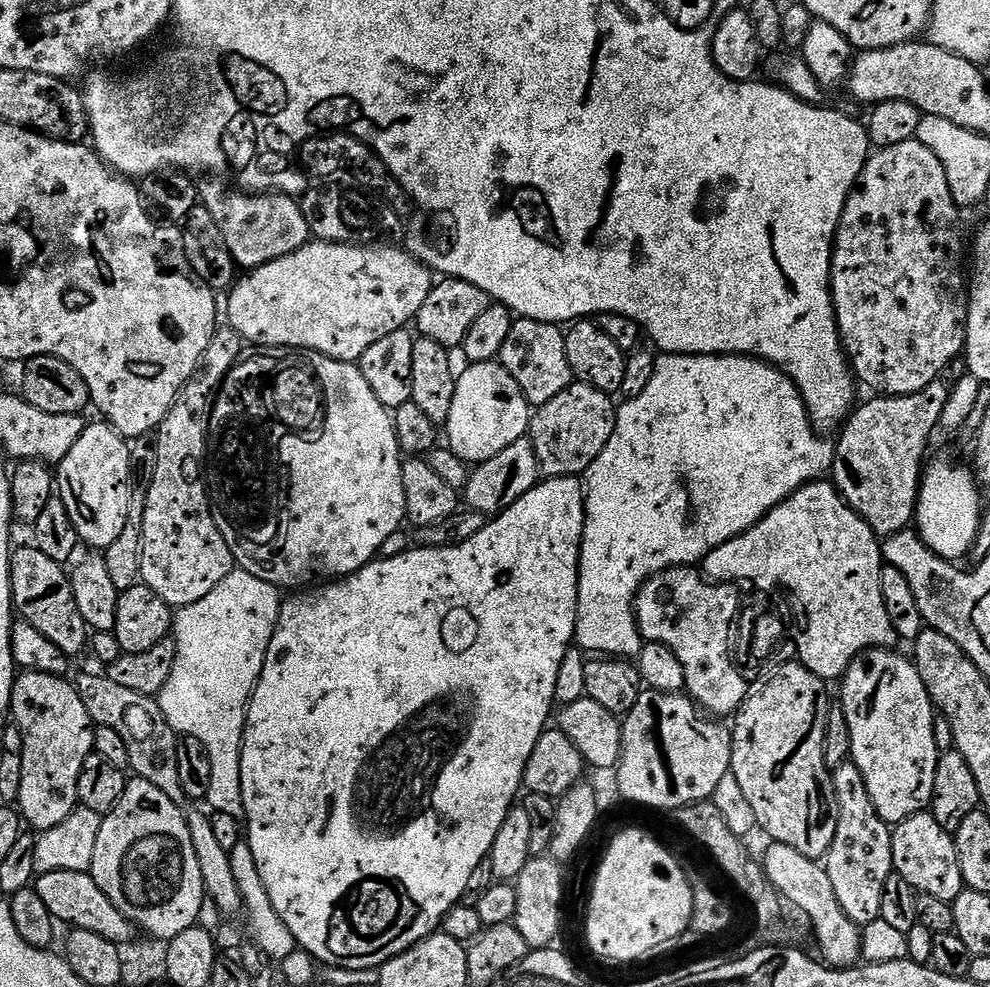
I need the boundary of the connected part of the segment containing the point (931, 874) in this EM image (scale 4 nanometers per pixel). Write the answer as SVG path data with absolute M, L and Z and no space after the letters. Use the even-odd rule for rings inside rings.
M921 810L906 817L895 829L894 844L898 849L899 859L900 856L904 859L903 871L910 877L913 889L921 893L929 892L940 900L951 902L965 887L953 833L931 811Z

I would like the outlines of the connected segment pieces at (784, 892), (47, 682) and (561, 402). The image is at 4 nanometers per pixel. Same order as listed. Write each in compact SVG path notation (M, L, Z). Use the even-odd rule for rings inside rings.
M772 842L767 845L767 852L762 856L762 868L780 896L789 896L808 915L812 932L816 935L816 944L820 947L819 955L833 969L851 969L856 964L855 960L859 961L862 956L862 932L839 905L834 886L830 886L827 867L819 859L802 854L788 844Z
M25 671L13 683L11 715L17 720L19 731L24 738L24 751L20 753L22 758L22 782L20 783L20 799L18 811L32 828L37 828L37 833L43 834L65 824L72 817L78 807L79 776L84 766L93 755L92 747L96 744L96 732L90 714L75 687L68 680L60 680L59 675L46 672Z
M573 382L542 408L544 428L552 439L552 452L561 469L572 474L584 474L602 454L606 442L610 442L616 428L617 405L603 388L591 382Z

